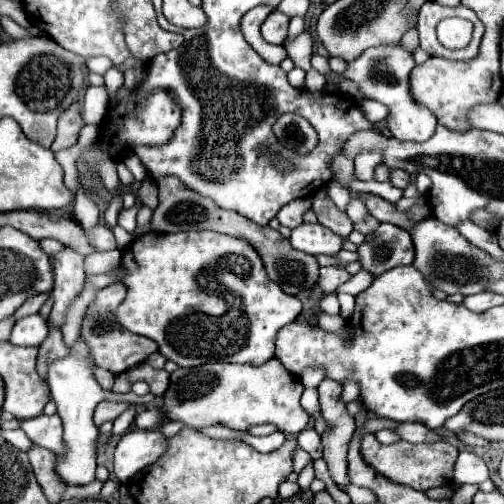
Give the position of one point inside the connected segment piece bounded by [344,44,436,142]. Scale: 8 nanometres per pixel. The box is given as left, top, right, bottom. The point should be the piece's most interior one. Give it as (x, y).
(386, 68)

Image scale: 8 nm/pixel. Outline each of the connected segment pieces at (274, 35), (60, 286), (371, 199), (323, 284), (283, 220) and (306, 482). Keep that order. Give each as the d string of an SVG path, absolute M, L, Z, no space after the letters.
M274 10L262 24L262 36L266 42L270 44L282 44L284 38L286 38L286 32L288 32L288 16L280 14L278 10Z
M66 246L64 250L56 252L54 256L54 308L50 312L48 324L60 328L62 320L64 320L64 310L68 308L68 302L72 302L72 298L76 298L76 294L80 292L80 288L84 286L84 256L80 252L76 252L74 248Z
M352 192L352 196L362 198L364 204L366 204L366 208L368 208L368 212L370 212L378 222L392 222L392 224L396 224L396 226L400 226L400 228L404 228L404 230L412 230L414 224L408 222L406 214L404 214L404 212L398 212L394 204L382 200L380 196L362 194L362 192Z
M332 266L320 268L318 286L320 286L320 290L324 294L332 294L332 292L336 292L338 284L344 284L348 278L350 278L350 274L344 272L344 270L340 270L340 268L332 268Z
M302 198L302 200L292 200L292 204L286 204L280 212L278 212L278 222L282 226L288 226L288 228L296 228L302 224L302 214L306 210L310 210L310 200Z
M310 464L305 467L302 472L298 475L297 483L301 489L309 489L312 481L315 478L313 465Z

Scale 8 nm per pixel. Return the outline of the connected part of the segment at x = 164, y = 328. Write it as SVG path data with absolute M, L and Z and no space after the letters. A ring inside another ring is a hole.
M204 230L204 232L176 232L176 234L158 234L158 232L148 232L140 238L136 238L124 252L122 256L122 262L120 266L124 272L126 272L126 278L124 278L124 284L128 288L128 296L126 300L116 308L116 320L130 332L134 334L140 334L140 336L146 336L146 338L152 338L158 346L160 346L160 352L168 358L168 360L174 360L178 366L186 366L186 368L192 368L192 366L202 366L202 364L208 364L208 362L236 362L236 364L264 364L266 360L270 360L274 356L274 348L276 348L276 334L282 326L290 324L296 320L296 316L300 314L302 310L302 302L296 298L296 296L290 296L290 294L284 294L280 290L280 286L276 286L264 272L264 266L260 262L260 256L256 256L256 250L252 250L252 246L248 246L244 240L240 238L232 238L232 236L224 236L224 234L216 234L216 232L210 232L210 230ZM226 264L232 264L232 270L226 270ZM226 292L232 292L232 304L226 300Z

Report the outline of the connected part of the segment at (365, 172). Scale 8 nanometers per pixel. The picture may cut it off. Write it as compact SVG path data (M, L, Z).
M374 152L359 154L354 161L354 170L357 178L361 181L373 180L375 166L381 163L381 154Z

